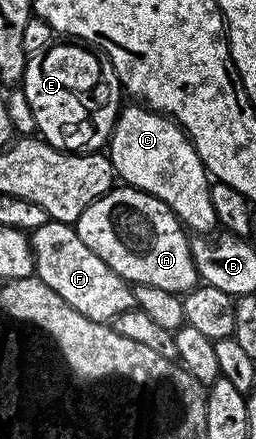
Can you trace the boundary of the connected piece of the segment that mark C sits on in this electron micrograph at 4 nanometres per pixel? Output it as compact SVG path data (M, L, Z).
M142 104L131 105L135 106L124 105L120 109L119 118L115 121L115 127L111 133L109 157L116 175L126 185L132 186L134 190L144 190L157 196L157 200L164 202L188 231L199 236L210 235L217 226L213 212L213 200L211 199L212 179L203 166L201 156L197 156L197 152L190 140L187 139L185 131L176 122L171 121L166 114L158 114L156 110L148 110Z

